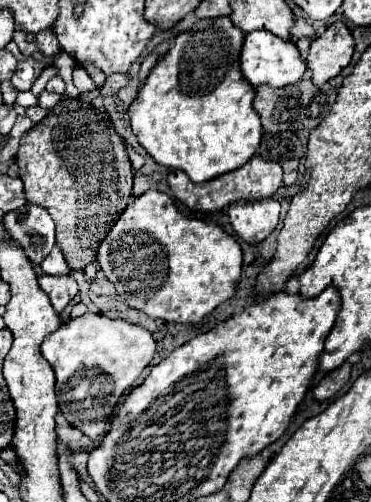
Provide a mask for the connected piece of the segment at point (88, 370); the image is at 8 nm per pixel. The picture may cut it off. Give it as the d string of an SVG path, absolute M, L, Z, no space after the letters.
M85 313L61 323L59 329L43 341L41 353L57 377L55 391L59 411L69 425L79 427L85 435L97 439L109 431L121 395L133 385L157 351L153 335L147 329L131 325L123 319Z

